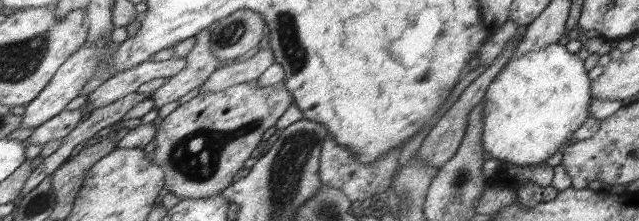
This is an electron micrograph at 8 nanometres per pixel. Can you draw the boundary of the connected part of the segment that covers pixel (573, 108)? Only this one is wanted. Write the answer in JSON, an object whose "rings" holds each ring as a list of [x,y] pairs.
{"rings":[[[559,43],[507,63],[482,100],[486,105],[482,116],[487,151],[493,158],[518,166],[542,165],[589,119],[591,90],[583,61]]]}

